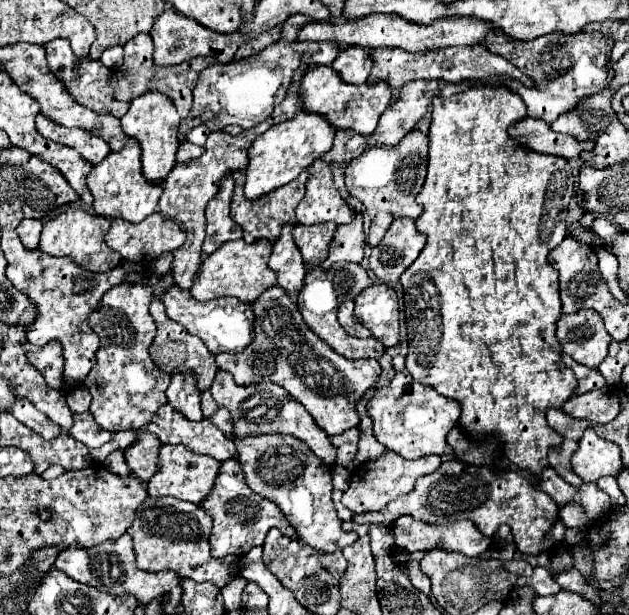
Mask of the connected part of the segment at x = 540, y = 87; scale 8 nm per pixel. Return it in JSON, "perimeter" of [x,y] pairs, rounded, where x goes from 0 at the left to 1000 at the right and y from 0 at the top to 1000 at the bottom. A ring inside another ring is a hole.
{"perimeter":[[[921,50],[911,57],[876,54],[876,57],[860,57],[847,67],[822,67],[809,60],[777,57],[768,73],[784,86],[800,89],[831,119],[838,119],[851,132],[851,141],[835,141],[816,128],[787,128],[774,135],[803,138],[812,148],[825,151],[838,171],[838,187],[863,193],[870,200],[879,200],[895,184],[911,180],[911,174],[917,174],[924,161],[955,151],[962,141],[968,141],[975,128],[975,112],[968,109],[968,86],[975,80],[975,67],[955,57],[952,50],[946,54]]]}

